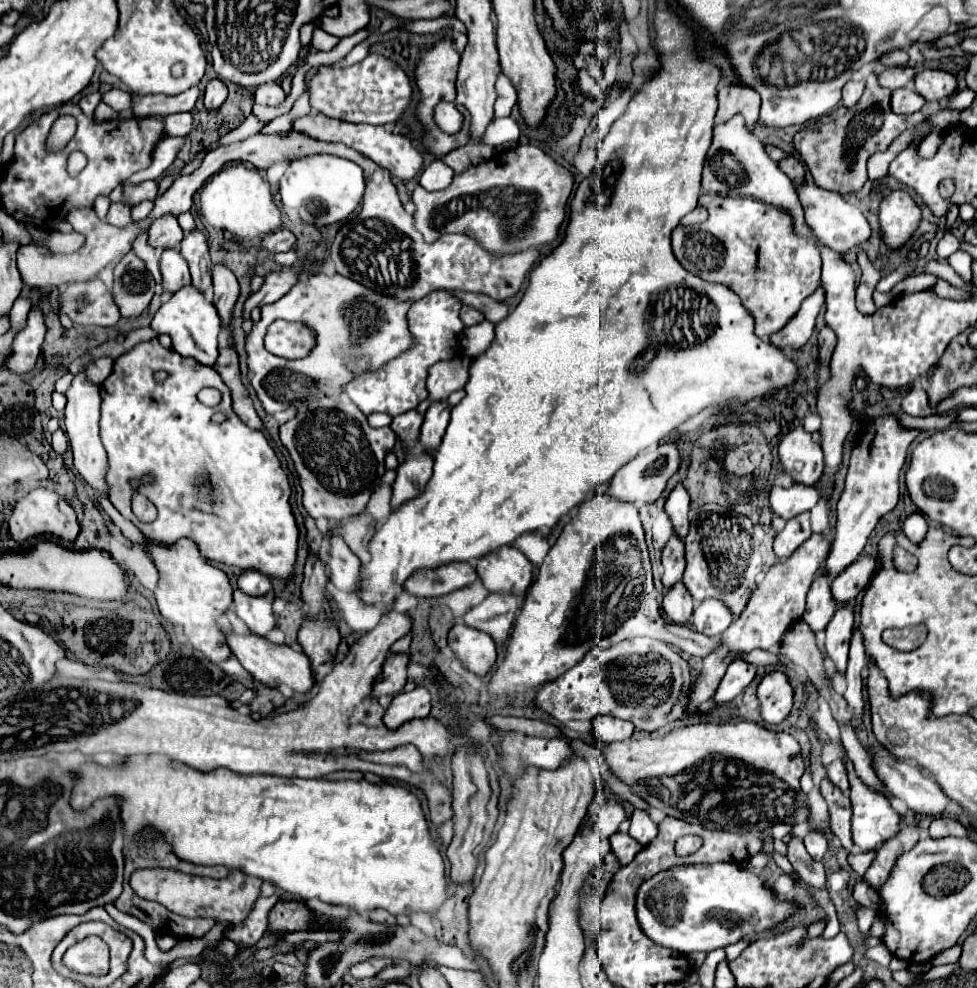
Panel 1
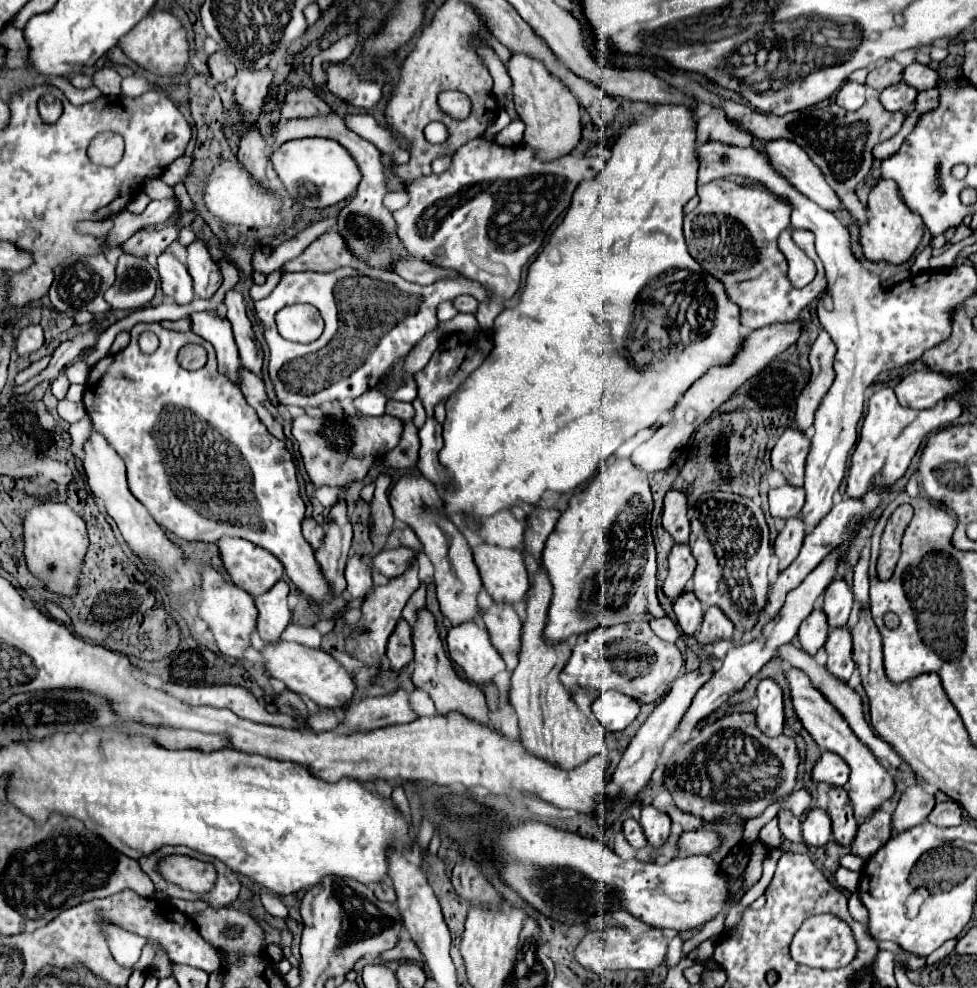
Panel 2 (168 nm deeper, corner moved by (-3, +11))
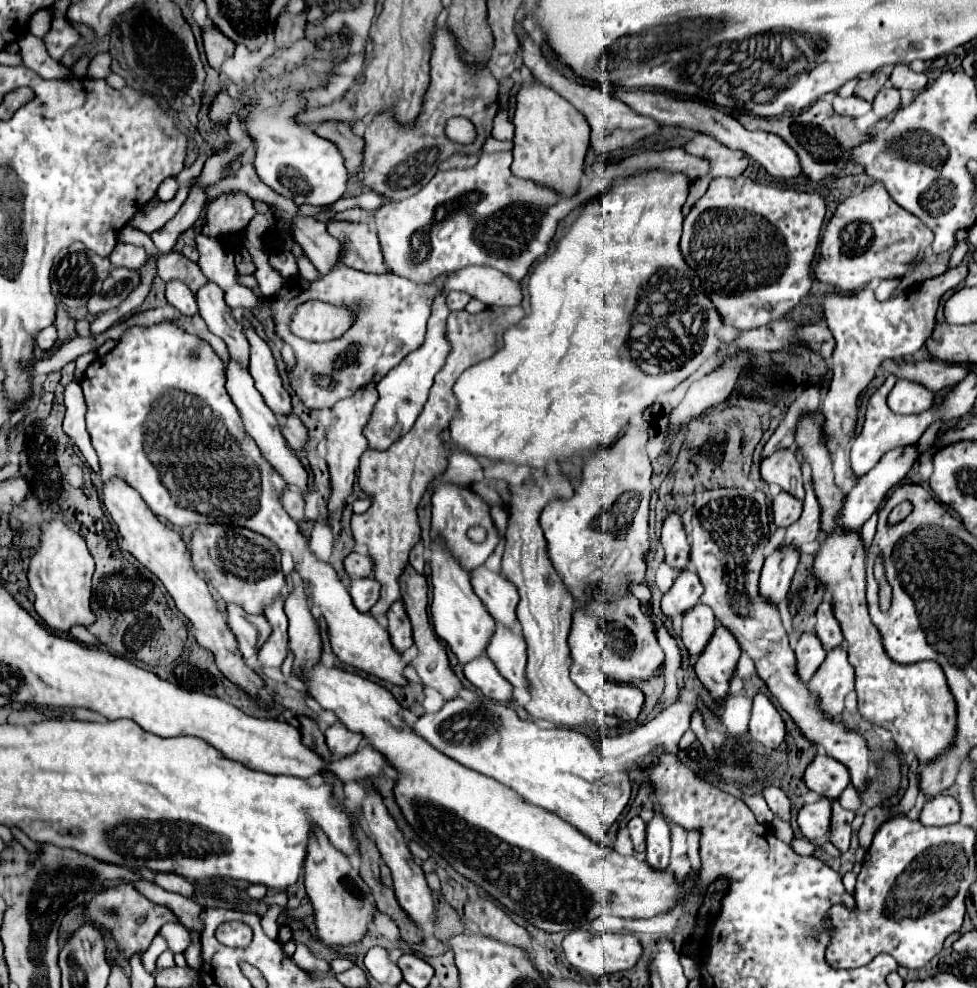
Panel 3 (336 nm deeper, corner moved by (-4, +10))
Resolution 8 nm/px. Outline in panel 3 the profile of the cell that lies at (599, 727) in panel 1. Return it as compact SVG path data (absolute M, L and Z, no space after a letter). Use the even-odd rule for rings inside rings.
M611 683L603 695L603 711L607 715L621 717L623 721L635 721L643 707L643 693L631 685Z

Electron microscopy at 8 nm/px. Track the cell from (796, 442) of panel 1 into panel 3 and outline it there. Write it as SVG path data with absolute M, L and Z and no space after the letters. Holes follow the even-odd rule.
M789 449L777 451L777 453L769 455L767 459L763 459L761 461L761 477L767 483L779 485L783 491L791 493L797 499L805 497L803 479L801 479L801 461Z

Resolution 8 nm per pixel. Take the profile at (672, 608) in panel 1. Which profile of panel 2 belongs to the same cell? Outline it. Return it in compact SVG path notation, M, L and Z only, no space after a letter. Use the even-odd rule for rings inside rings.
M684 590L680 596L676 596L672 600L672 604L674 604L674 612L676 612L678 626L682 628L682 632L694 634L702 620L702 614L704 614L700 600L696 600L692 590Z

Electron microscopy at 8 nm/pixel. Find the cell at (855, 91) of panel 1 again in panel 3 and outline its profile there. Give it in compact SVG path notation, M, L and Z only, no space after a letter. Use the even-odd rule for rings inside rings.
M855 95L845 97L845 99L835 97L835 99L833 99L833 109L835 109L839 115L861 117L861 115L865 115L865 113L871 111L871 103L867 103L867 101L861 99L861 97L855 97Z

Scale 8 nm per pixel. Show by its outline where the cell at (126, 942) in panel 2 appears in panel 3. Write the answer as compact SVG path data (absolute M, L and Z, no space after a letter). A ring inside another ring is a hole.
M165 923L158 934L167 939L169 949L175 953L183 953L191 941L191 931L179 923Z

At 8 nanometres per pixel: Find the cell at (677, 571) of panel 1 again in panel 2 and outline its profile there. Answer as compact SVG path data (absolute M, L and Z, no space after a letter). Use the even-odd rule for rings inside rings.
M674 544L672 552L668 556L668 576L664 580L664 594L672 600L680 592L684 592L688 580L692 578L692 572L696 568L696 560L688 548L688 544Z

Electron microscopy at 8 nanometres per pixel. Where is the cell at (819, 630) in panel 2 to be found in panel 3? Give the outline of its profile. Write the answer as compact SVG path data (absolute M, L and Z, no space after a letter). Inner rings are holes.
M803 633L803 637L795 647L795 659L797 659L795 669L799 679L803 683L809 683L809 679L825 659L825 649L821 649L821 641L817 641L817 635Z

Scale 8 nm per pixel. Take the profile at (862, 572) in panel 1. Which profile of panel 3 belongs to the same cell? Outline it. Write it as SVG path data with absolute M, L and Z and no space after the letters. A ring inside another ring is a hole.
M825 599L817 609L817 637L825 651L833 651L843 645L843 633L837 619L833 617L829 599Z

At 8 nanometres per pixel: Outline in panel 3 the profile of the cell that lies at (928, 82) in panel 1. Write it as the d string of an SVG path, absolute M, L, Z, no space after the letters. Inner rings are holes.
M895 65L889 81L895 89L901 91L921 91L927 85L927 77L923 73L915 73L909 65Z

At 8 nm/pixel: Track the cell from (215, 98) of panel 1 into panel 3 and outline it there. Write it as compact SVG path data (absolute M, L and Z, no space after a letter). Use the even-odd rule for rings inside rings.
M215 25L203 27L201 37L203 37L203 47L205 47L205 55L207 55L209 65L219 71L221 63L233 55L235 43L229 37L225 37Z

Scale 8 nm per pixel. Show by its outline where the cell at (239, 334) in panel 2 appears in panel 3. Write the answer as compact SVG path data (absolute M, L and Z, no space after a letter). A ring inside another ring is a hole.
M253 327L247 329L247 339L251 343L251 377L255 381L257 391L263 395L267 407L277 415L277 417L289 417L293 413L291 405L291 395L283 389L283 381L279 377L273 353L269 345L255 333Z

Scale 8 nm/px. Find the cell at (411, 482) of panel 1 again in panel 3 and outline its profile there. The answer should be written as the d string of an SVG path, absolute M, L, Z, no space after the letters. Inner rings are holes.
M441 543L431 547L431 569L433 569L431 615L433 615L435 633L451 647L459 663L465 665L485 651L491 635L495 633L497 623L493 621L493 617L489 617L485 605L475 595L471 581L469 581L471 575L465 573L461 565L457 565L457 561L451 557L451 553Z

